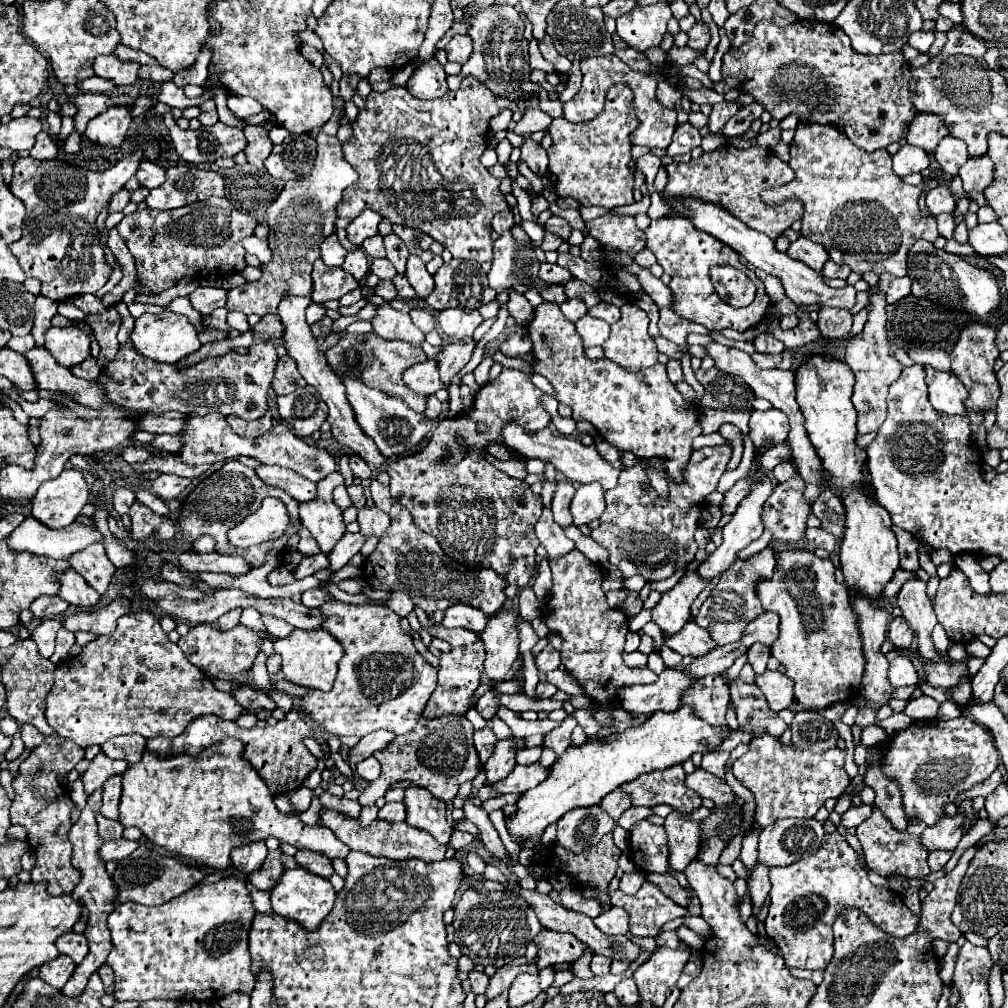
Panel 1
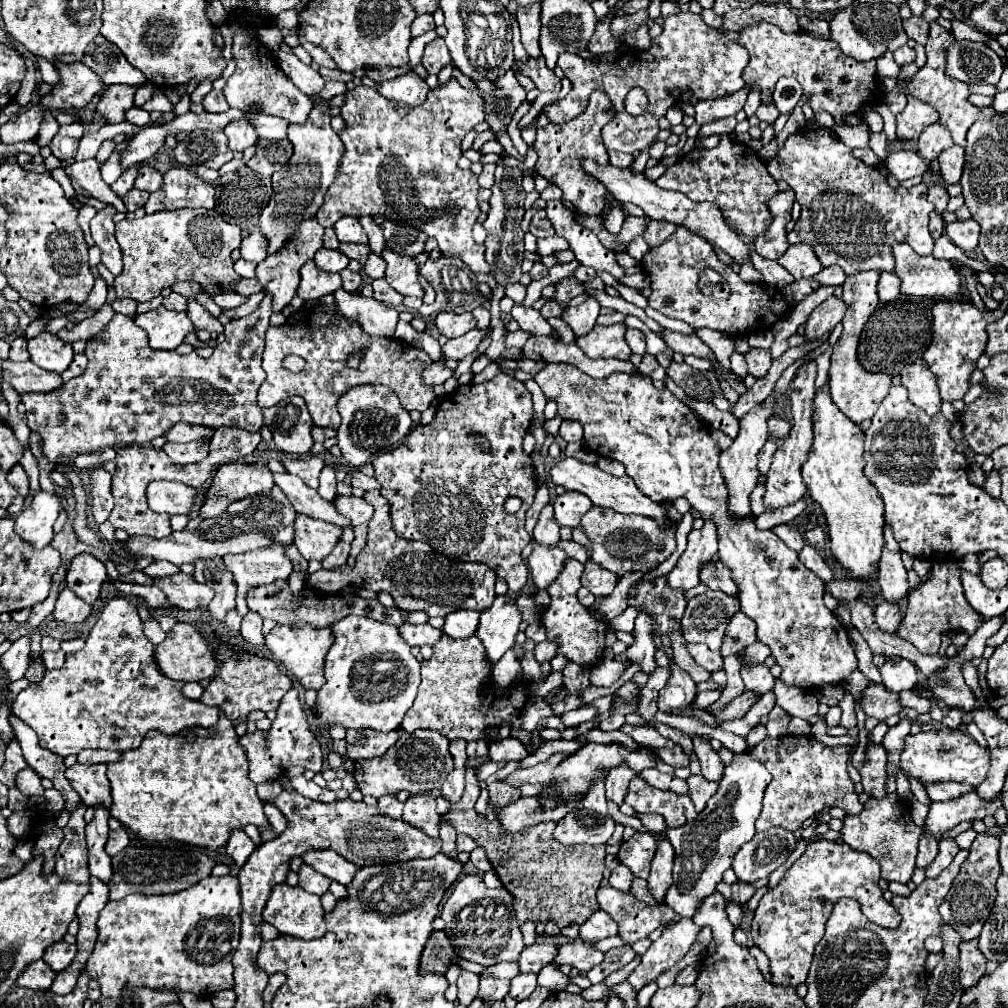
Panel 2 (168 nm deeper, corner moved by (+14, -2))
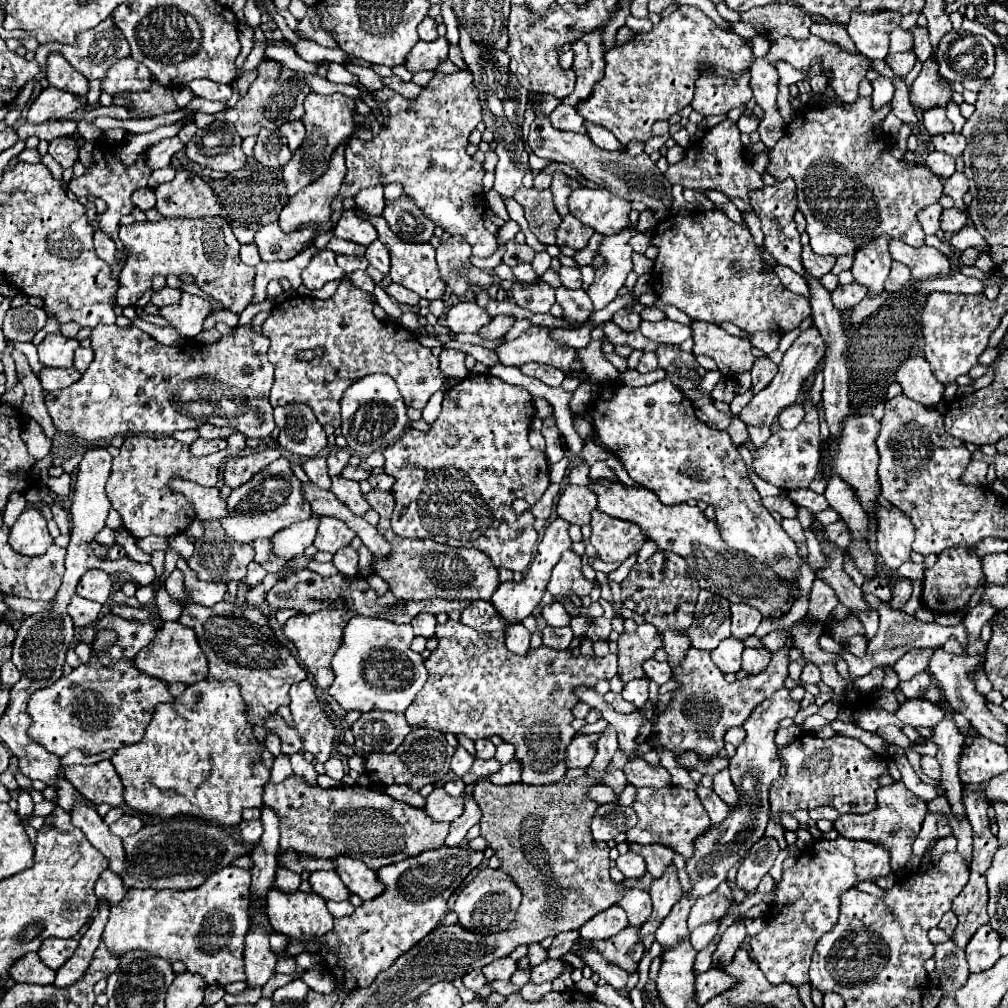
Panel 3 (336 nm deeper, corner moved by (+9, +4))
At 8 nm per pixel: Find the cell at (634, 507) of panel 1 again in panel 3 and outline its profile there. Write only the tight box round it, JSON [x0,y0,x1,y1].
[590,510,648,562]

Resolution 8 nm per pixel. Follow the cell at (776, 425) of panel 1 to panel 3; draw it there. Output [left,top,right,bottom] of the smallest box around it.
[778,404,804,428]

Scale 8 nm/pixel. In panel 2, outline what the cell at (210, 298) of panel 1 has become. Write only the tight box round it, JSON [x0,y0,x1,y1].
[163,294,187,312]

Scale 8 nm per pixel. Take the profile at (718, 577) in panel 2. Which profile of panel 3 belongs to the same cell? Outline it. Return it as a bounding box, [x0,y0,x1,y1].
[588,480,786,616]

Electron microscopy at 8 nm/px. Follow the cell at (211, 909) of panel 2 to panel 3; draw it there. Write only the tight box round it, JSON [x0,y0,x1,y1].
[102,866,250,986]

